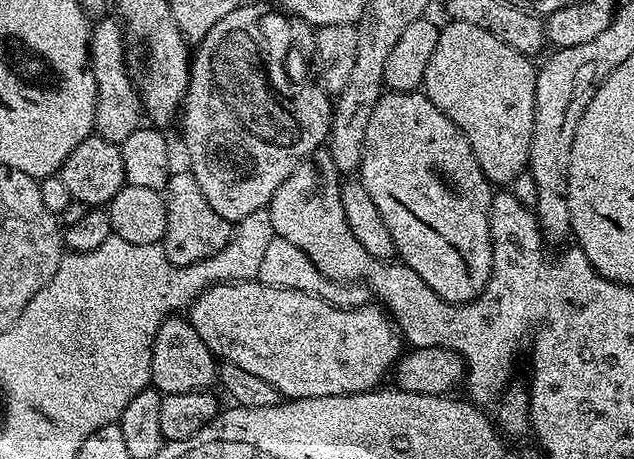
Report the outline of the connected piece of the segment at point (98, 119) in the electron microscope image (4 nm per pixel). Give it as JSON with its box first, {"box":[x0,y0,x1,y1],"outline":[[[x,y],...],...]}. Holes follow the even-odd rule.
{"box":[89,16,142,144],"outline":[[[105,16],[92,27],[89,38],[89,67],[95,76],[97,107],[93,125],[96,133],[109,142],[120,144],[142,125],[141,97],[125,61],[125,31],[118,19]],[[110,17],[110,18],[109,18]],[[102,21],[102,22],[101,22]]]}

